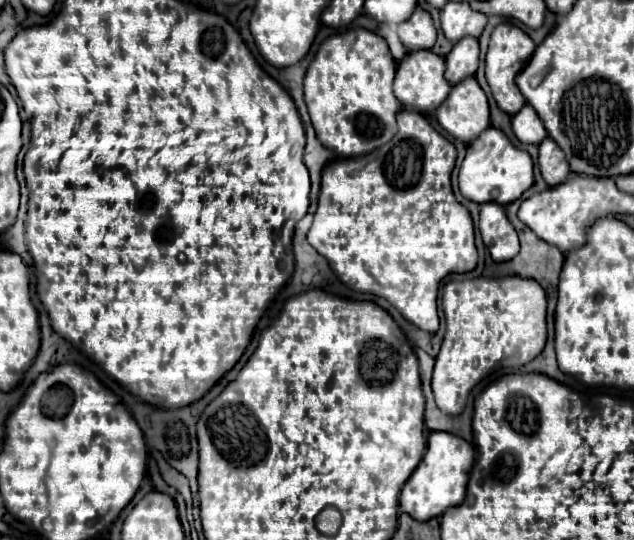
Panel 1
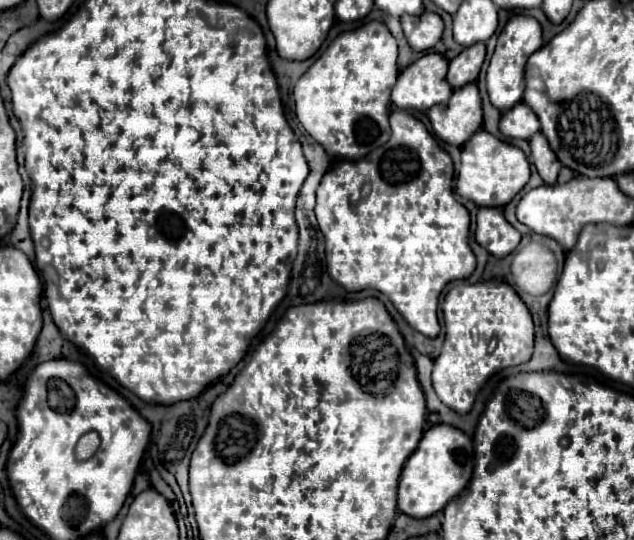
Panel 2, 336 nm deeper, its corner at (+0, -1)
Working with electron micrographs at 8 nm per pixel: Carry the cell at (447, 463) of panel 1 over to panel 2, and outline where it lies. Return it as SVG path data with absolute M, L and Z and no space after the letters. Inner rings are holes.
M444 423L430 427L418 443L416 451L404 463L398 485L398 509L416 519L426 519L442 511L446 503L468 485L472 477L472 463L474 445L464 431Z

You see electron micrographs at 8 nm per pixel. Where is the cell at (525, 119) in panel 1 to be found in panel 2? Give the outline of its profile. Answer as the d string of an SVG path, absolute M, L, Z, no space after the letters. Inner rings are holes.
M518 103L514 109L502 113L500 131L502 131L504 137L530 139L534 133L540 131L540 121L538 121L536 113L528 105Z

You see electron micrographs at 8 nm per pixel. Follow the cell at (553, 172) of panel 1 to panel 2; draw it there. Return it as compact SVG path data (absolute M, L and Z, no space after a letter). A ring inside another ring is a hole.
M536 133L530 139L530 147L532 147L532 163L536 165L540 177L544 179L544 183L554 185L556 177L558 177L558 171L560 171L562 165L558 161L556 153L550 149L546 137L542 133Z

